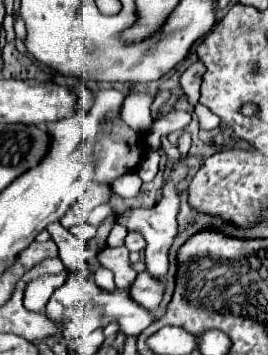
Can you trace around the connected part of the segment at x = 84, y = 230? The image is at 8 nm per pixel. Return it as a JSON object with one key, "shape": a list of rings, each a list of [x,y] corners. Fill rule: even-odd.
{"shape":[[[81,224],[81,226],[73,226],[69,232],[73,232],[81,242],[89,242],[95,236],[95,228],[89,224]]]}

